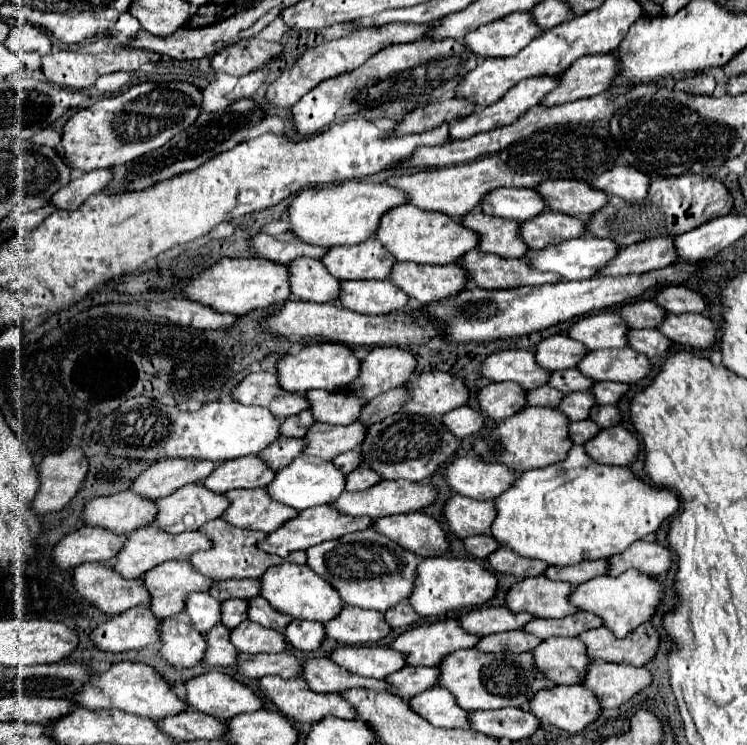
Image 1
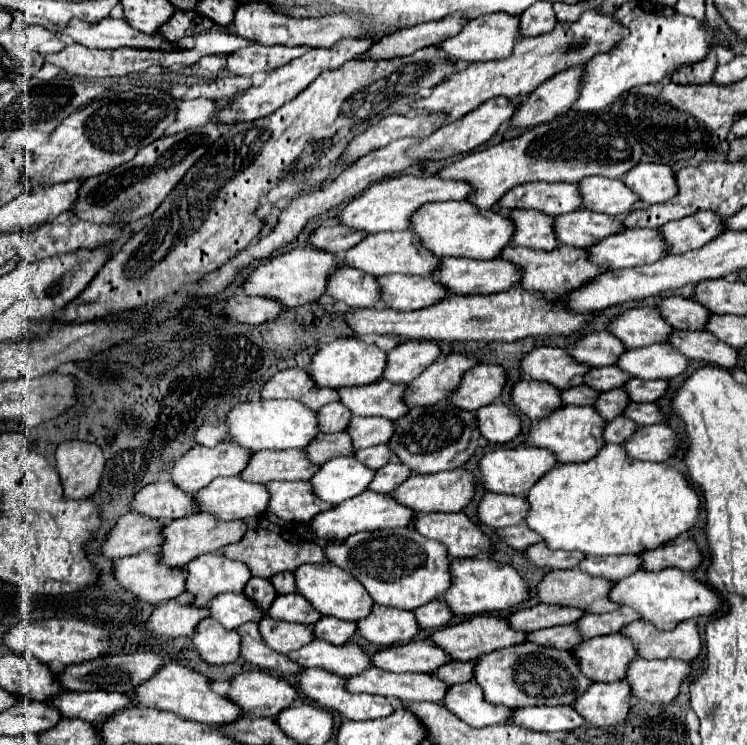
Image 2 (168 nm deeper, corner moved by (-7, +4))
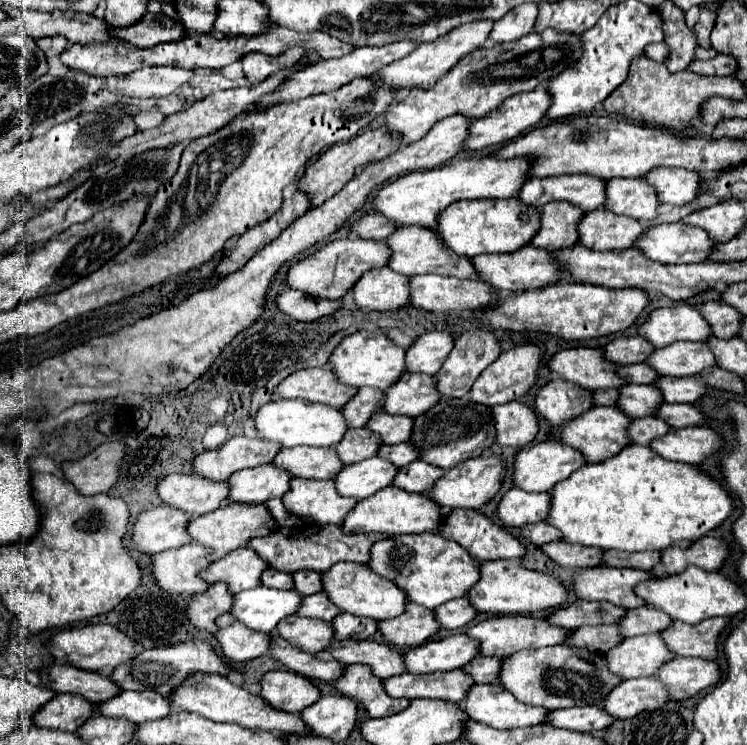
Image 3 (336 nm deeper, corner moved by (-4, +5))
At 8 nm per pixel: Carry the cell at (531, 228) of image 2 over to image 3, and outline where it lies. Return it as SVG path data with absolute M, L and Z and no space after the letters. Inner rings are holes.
M549 202L541 210L541 228L529 244L547 250L571 248L577 242L577 220L585 212L567 202Z

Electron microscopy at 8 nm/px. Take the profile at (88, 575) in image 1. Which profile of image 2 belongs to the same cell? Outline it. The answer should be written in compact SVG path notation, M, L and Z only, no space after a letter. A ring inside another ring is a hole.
M138 553L132 557L116 559L116 579L122 587L132 591L138 599L158 605L184 593L184 579L188 571L170 569L160 563L160 553Z

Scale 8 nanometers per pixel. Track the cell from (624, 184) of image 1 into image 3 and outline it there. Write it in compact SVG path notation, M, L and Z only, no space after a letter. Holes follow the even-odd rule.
M653 168L643 178L655 188L659 202L685 206L699 192L699 174L685 168Z

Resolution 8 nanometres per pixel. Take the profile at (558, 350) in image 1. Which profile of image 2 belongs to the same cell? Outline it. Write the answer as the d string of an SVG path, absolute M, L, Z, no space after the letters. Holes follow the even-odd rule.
M608 331L588 333L580 337L580 341L570 349L572 357L576 357L580 363L586 363L590 367L616 365L616 361L620 359L620 353L624 351L626 351L624 343Z

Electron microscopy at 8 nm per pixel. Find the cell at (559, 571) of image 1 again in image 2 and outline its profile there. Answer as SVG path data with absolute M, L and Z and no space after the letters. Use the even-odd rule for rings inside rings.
M624 555L624 557L586 557L580 563L580 569L584 569L590 575L606 577L612 581L620 581L620 577L628 577L636 573L642 567L640 555Z

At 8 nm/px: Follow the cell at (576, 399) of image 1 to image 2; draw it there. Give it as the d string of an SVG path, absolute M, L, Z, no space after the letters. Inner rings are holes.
M612 389L612 391L606 391L598 397L596 401L596 411L606 419L606 421L612 421L612 417L620 417L624 413L624 405L628 405L630 397L628 393L624 393L624 389Z

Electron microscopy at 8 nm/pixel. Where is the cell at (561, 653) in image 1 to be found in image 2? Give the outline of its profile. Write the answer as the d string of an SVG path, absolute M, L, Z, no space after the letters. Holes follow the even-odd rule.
M622 633L586 639L574 655L580 659L582 673L592 681L618 681L626 677L628 665L636 659L636 649L630 637Z

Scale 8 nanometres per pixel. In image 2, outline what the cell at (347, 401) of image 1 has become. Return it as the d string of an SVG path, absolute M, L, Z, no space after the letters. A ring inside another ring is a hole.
M378 381L364 387L342 387L340 401L354 413L354 415L378 415L388 419L400 419L408 413L408 405L404 405L404 389L408 383L392 383L392 381Z

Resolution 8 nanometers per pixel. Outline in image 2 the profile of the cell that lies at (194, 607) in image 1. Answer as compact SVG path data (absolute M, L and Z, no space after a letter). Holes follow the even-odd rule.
M222 593L210 601L208 609L212 619L220 621L226 629L236 629L248 621L260 623L260 619L266 617L266 611L244 593Z

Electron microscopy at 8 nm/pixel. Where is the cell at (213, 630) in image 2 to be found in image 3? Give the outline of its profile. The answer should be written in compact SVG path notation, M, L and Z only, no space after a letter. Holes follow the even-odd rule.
M229 614L217 618L217 628L215 640L231 662L247 662L269 650L269 634L253 632L243 624L237 624Z

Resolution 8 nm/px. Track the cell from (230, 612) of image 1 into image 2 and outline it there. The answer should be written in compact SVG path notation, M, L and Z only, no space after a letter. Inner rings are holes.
M252 577L244 589L244 593L254 599L262 609L268 609L268 605L272 605L272 601L276 599L276 589L272 589L272 581L270 579L260 579L260 577Z

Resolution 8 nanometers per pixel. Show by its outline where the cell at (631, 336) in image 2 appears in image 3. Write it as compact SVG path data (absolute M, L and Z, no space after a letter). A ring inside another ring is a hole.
M679 304L673 308L657 308L639 326L637 334L655 346L667 346L677 340L705 340L711 336L709 324L701 318L697 308Z

